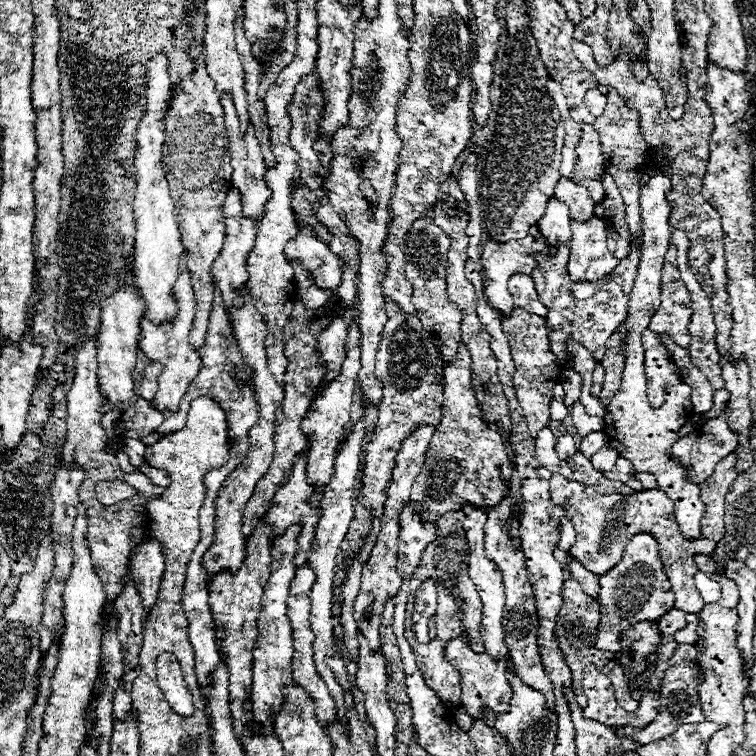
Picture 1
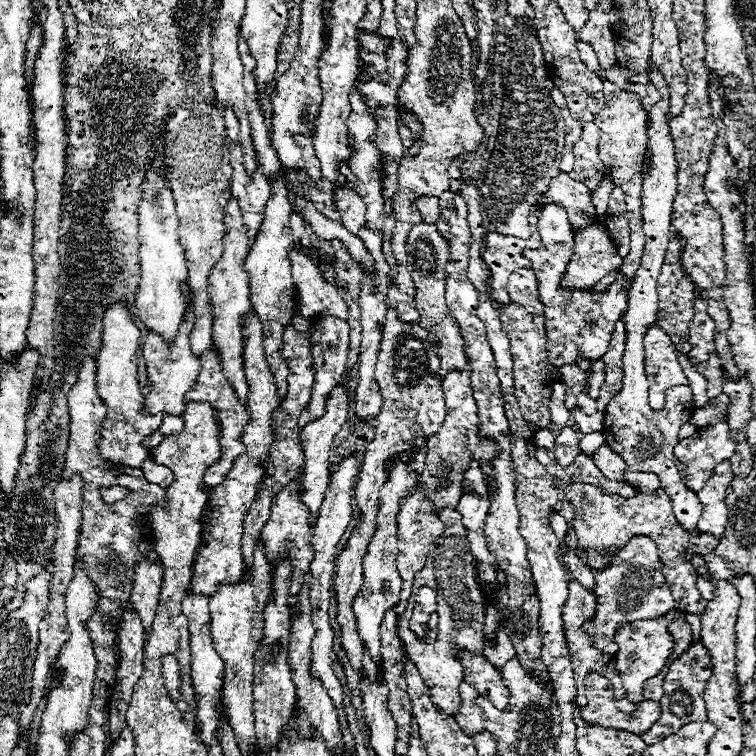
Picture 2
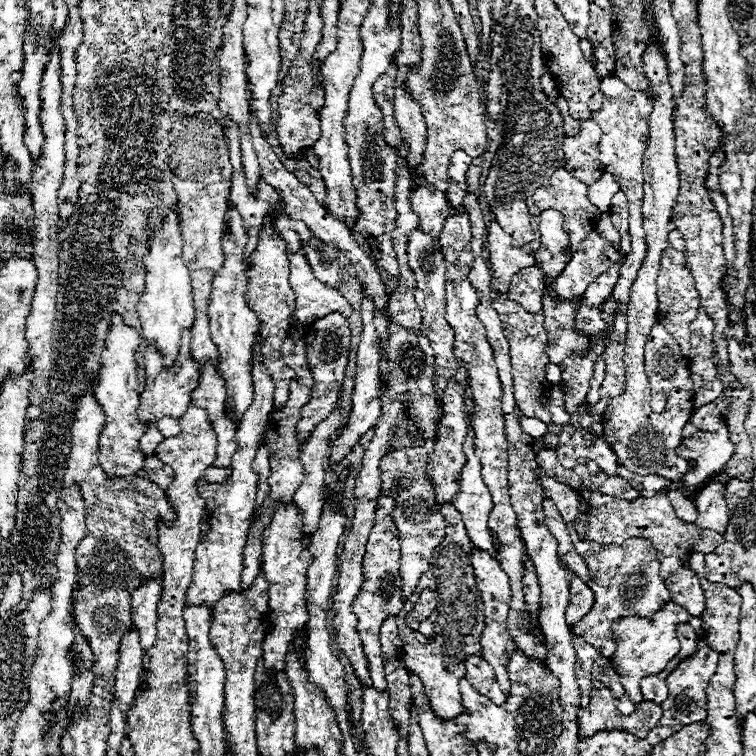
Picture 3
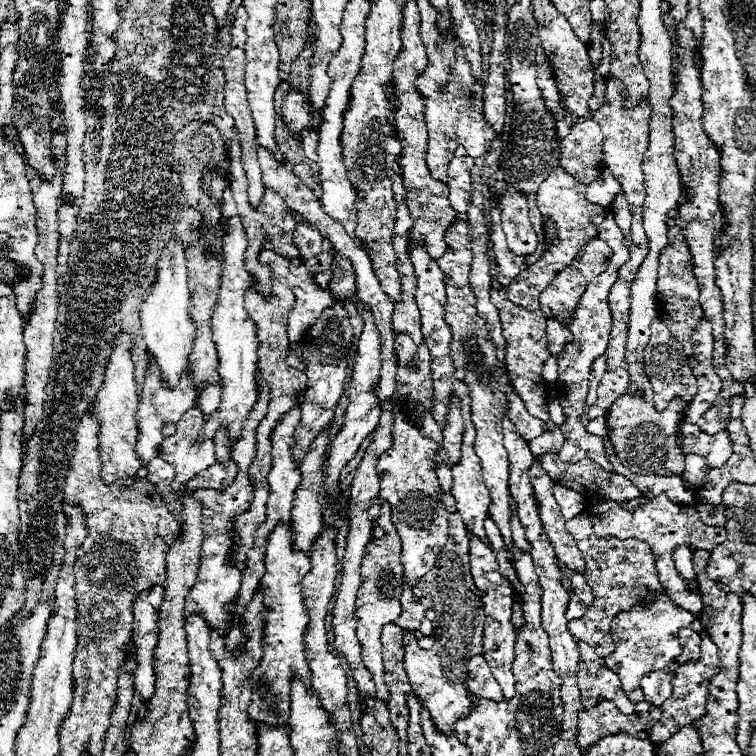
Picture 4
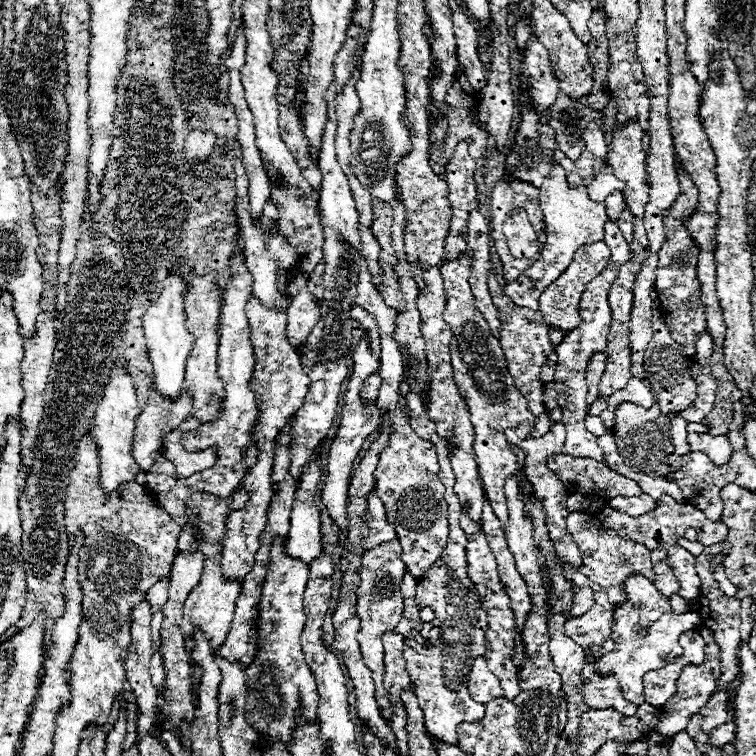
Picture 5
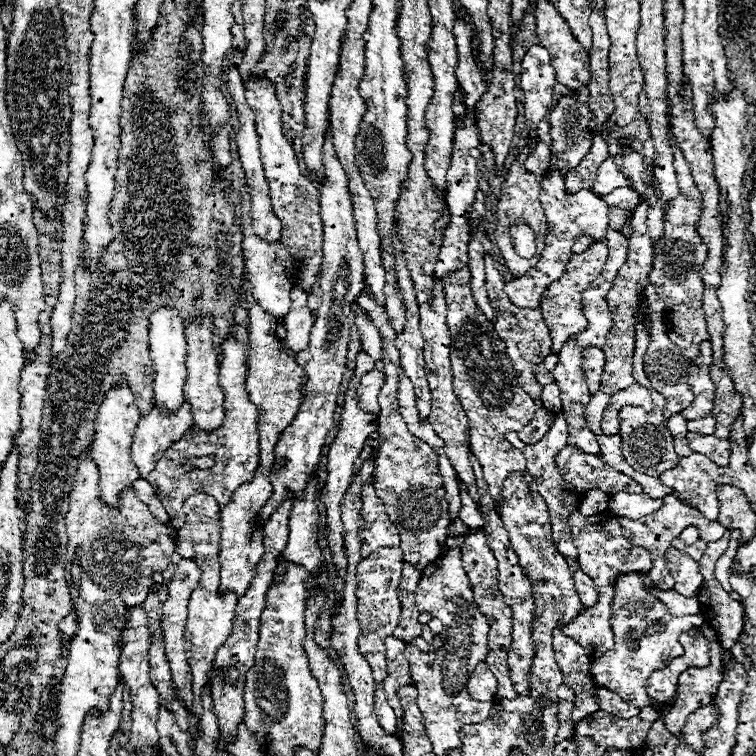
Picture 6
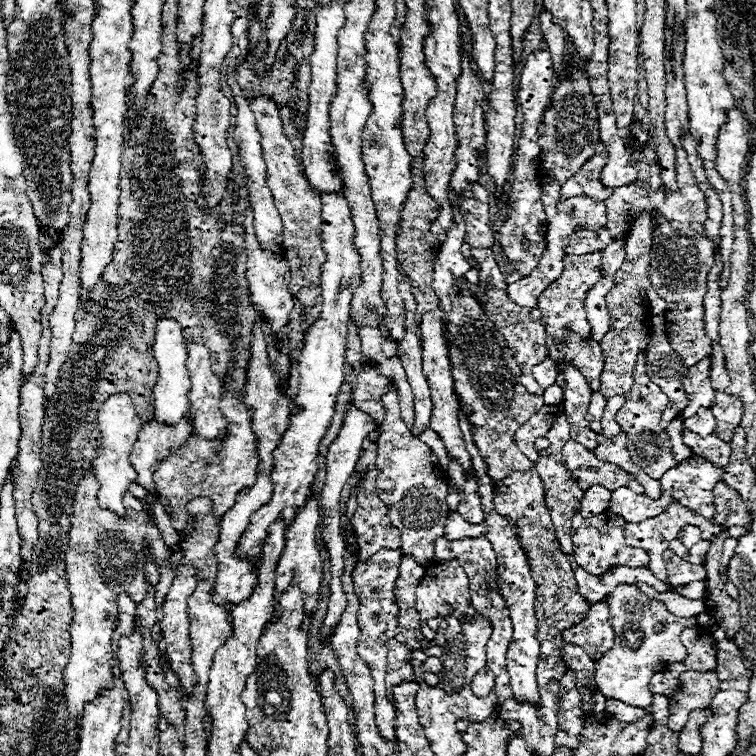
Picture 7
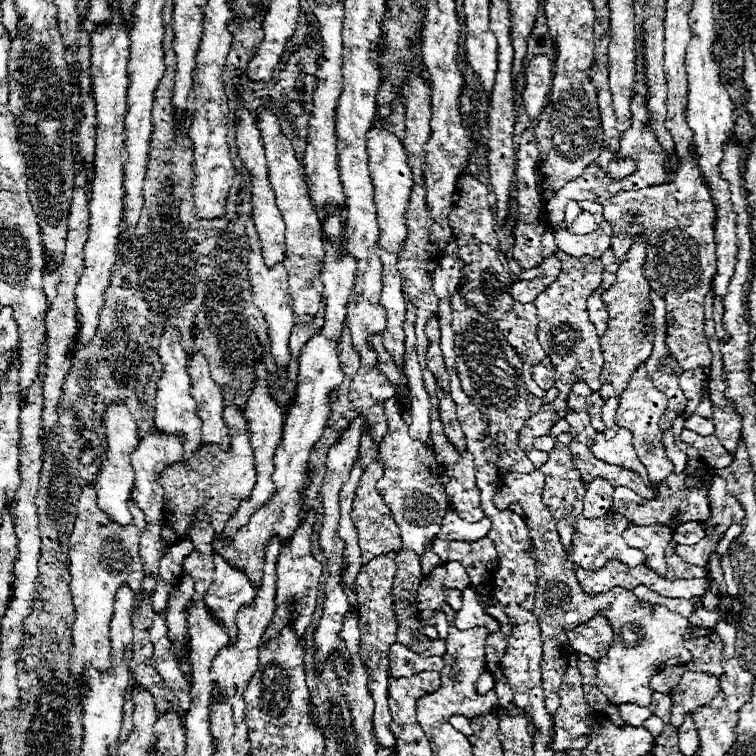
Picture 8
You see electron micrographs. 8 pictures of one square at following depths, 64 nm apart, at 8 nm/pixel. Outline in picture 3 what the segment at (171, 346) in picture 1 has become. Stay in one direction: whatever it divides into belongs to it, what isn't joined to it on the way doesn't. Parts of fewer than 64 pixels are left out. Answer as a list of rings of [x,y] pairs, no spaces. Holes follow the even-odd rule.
[[[184,328],[184,332],[182,332],[182,340],[180,340],[180,348],[178,348],[178,360],[170,368],[170,372],[164,368],[162,354],[160,354],[160,350],[154,344],[148,344],[146,350],[144,350],[144,366],[146,366],[146,384],[144,384],[144,392],[140,396],[138,416],[140,416],[142,422],[150,422],[150,426],[148,426],[148,432],[140,438],[140,448],[144,450],[146,456],[154,456],[154,450],[156,450],[156,446],[162,440],[162,434],[156,428],[156,422],[162,416],[180,418],[190,406],[190,392],[198,386],[200,364],[196,364],[192,360],[192,356],[190,356],[190,328]]]

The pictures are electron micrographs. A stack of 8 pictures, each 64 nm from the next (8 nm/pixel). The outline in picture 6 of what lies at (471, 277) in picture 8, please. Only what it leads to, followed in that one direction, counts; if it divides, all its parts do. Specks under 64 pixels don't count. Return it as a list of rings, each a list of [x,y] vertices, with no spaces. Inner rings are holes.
[[[490,254],[484,256],[484,262],[486,262],[486,292],[488,292],[488,298],[490,298],[490,304],[496,312],[496,332],[498,336],[504,340],[506,344],[506,352],[508,352],[508,358],[512,360],[512,368],[516,372],[516,380],[518,380],[518,386],[534,400],[540,400],[542,396],[542,386],[538,384],[536,376],[534,376],[534,368],[538,364],[544,362],[544,358],[548,354],[552,354],[552,338],[550,338],[550,330],[548,326],[544,324],[544,318],[542,318],[542,312],[540,310],[530,310],[530,308],[516,308],[508,296],[504,294],[504,278],[500,276],[500,272],[494,268],[494,260]]]

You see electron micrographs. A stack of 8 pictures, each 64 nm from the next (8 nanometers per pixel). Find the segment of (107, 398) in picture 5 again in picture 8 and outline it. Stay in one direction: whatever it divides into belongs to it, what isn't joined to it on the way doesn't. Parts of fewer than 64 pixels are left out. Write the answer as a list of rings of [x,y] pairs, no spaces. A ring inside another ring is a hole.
[[[110,404],[102,416],[102,426],[106,428],[106,458],[100,462],[100,472],[96,478],[96,492],[98,492],[98,506],[100,510],[108,512],[116,524],[130,524],[132,514],[126,506],[130,498],[130,490],[134,486],[134,468],[130,464],[130,454],[138,446],[138,424],[128,410],[126,404]]]

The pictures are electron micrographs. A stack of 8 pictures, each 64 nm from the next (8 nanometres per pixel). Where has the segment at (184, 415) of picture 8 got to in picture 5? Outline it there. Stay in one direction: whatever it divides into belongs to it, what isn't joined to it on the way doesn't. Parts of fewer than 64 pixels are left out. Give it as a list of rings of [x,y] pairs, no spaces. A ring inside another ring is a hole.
[[[172,266],[172,274],[168,274],[168,278],[164,280],[164,288],[160,296],[144,312],[144,336],[148,344],[148,356],[156,374],[154,384],[164,396],[170,396],[170,398],[176,398],[182,390],[186,358],[194,344],[194,336],[186,328],[184,292],[186,292],[186,282],[180,274],[174,274],[174,266]]]

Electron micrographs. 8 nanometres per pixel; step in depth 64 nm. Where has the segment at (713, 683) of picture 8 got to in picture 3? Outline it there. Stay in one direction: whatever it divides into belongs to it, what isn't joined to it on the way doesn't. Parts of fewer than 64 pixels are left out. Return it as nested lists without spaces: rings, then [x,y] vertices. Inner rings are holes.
[[[700,640],[700,644],[696,646],[696,652],[692,656],[688,656],[684,662],[680,662],[668,676],[668,700],[664,700],[662,704],[662,718],[656,724],[656,728],[652,728],[646,736],[648,744],[660,744],[660,740],[672,736],[674,732],[678,732],[684,724],[692,724],[692,722],[700,722],[706,718],[706,688],[710,678],[716,674],[716,664],[718,664],[718,654],[704,642]]]

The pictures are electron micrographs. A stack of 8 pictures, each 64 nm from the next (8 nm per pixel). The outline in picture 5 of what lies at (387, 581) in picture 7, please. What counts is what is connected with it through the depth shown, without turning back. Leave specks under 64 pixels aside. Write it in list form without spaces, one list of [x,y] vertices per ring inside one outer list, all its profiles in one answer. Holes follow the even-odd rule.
[[[390,540],[388,544],[378,544],[372,548],[372,552],[364,552],[362,556],[362,568],[360,568],[360,588],[356,592],[358,604],[356,612],[360,618],[360,632],[358,632],[358,644],[360,652],[364,656],[364,664],[372,668],[372,678],[376,684],[376,700],[380,706],[380,714],[386,722],[392,718],[392,706],[388,700],[388,692],[382,684],[384,680],[384,646],[382,646],[382,634],[386,630],[394,630],[396,624],[402,618],[402,596],[400,596],[400,584],[404,576],[404,564],[400,560],[402,548],[400,540]]]

